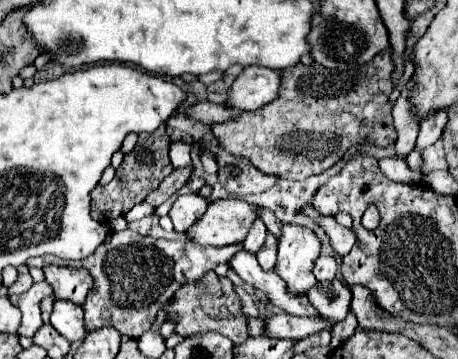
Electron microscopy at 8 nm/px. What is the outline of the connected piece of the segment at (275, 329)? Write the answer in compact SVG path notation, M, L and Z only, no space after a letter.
M277 314L265 320L263 326L263 336L267 338L293 338L293 340L301 340L311 336L313 332L319 332L323 328L333 328L331 322L323 320L323 318L297 318L291 314Z

